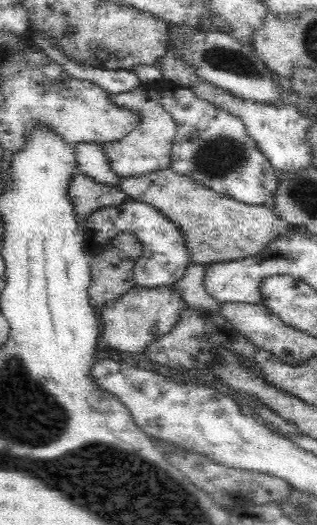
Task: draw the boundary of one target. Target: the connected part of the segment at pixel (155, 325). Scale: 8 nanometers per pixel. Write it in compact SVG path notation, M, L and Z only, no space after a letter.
M136 285L129 293L115 298L114 302L103 305L98 311L103 322L103 344L121 352L142 352L153 340L169 332L185 306L179 293L175 293L171 286L142 288Z

